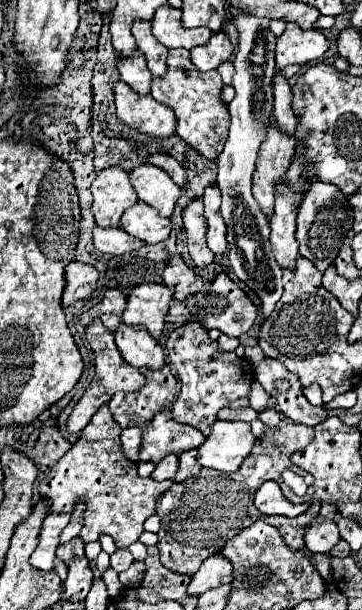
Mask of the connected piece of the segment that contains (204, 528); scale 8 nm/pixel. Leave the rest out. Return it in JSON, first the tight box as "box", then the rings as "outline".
{"box":[157,421,313,575],"outline":[[[281,421],[277,427],[265,425],[263,435],[257,437],[253,445],[253,453],[243,461],[237,473],[217,473],[203,467],[189,481],[173,481],[173,485],[157,499],[157,515],[161,517],[161,529],[165,529],[157,543],[161,563],[175,573],[193,575],[205,557],[219,553],[229,539],[259,519],[259,511],[253,511],[253,495],[265,481],[277,481],[284,494],[293,496],[294,493],[281,479],[281,473],[283,469],[293,467],[291,454],[305,448],[313,437],[313,427],[303,423]]]}

